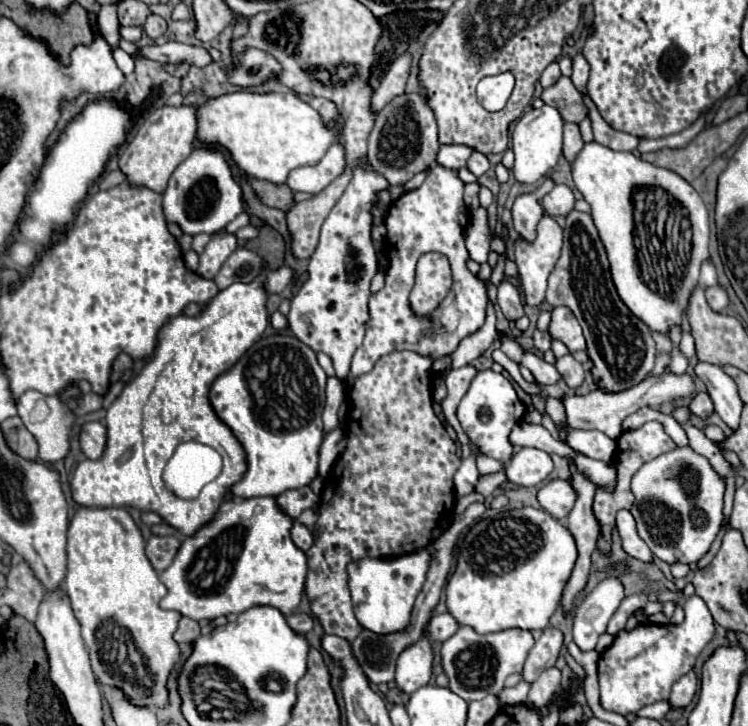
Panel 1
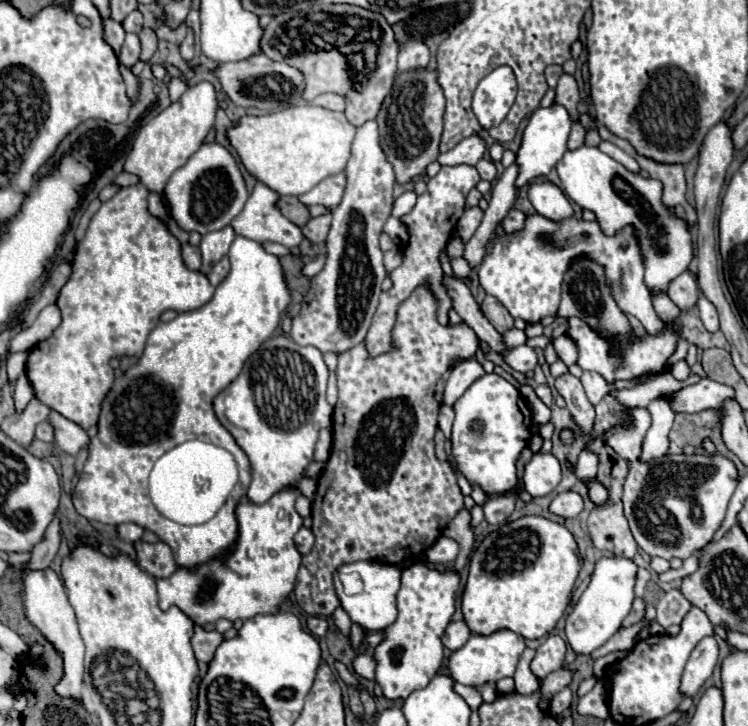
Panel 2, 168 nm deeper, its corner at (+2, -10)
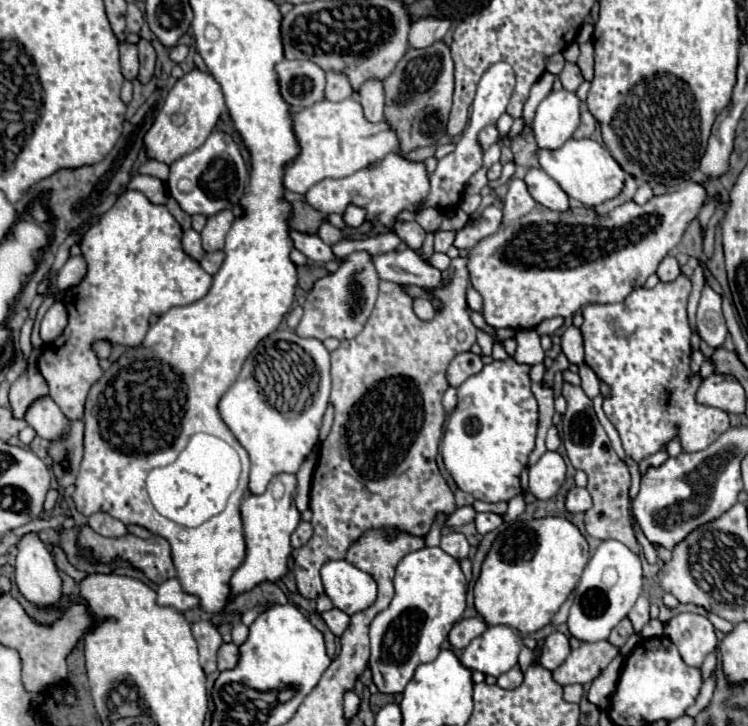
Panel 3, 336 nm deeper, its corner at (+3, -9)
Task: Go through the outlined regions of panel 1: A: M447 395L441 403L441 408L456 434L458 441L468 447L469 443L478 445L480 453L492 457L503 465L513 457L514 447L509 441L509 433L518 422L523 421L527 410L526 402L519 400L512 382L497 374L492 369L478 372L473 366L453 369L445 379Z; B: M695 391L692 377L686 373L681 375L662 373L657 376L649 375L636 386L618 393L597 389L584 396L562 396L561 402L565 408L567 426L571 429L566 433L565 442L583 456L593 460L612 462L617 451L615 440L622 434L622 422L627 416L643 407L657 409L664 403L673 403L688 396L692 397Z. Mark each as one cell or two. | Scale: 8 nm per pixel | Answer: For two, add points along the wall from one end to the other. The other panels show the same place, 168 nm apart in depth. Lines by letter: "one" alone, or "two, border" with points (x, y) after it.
A: two, border (477, 371), (456, 408), (457, 419), (469, 442)
B: two, border (571, 429), (597, 429), (614, 441)

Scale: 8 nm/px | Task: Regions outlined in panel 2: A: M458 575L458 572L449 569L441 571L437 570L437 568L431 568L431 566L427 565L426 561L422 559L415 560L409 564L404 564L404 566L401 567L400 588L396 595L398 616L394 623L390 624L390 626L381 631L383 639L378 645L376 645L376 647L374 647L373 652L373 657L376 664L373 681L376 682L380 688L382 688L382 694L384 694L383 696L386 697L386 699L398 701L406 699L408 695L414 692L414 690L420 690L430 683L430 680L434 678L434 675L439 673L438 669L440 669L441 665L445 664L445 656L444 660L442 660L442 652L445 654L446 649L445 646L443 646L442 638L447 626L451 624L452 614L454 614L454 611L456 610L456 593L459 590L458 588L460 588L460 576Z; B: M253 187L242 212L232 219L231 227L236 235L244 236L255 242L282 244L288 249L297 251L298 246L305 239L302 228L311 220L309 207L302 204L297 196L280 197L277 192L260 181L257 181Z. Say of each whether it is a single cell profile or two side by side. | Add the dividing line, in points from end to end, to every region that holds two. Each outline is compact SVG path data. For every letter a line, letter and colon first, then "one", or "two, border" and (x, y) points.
A: one
B: two, border (280, 197), (276, 204), (277, 208), (301, 229)

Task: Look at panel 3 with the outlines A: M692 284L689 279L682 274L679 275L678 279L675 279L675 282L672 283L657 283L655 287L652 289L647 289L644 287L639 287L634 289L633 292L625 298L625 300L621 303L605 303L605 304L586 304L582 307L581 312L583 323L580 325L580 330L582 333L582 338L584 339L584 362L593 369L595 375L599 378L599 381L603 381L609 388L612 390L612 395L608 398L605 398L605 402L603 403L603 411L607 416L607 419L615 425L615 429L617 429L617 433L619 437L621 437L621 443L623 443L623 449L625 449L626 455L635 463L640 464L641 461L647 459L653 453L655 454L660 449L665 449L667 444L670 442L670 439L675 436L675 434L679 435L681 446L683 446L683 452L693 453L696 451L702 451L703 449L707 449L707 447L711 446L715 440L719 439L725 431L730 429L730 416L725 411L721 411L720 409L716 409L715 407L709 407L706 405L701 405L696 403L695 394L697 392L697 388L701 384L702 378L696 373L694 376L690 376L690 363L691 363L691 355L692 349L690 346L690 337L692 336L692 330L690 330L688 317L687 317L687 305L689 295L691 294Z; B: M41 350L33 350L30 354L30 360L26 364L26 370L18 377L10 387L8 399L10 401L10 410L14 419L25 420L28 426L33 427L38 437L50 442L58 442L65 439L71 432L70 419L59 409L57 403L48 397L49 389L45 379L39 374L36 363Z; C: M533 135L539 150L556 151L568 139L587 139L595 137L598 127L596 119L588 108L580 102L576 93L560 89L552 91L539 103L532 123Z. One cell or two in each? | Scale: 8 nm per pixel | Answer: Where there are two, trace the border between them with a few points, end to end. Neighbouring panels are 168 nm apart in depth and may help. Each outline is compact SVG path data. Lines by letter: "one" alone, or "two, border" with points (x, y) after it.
A: one
B: two, border (47, 396), (37, 398), (26, 409), (24, 419)
C: two, border (583, 105), (579, 110), (579, 122), (572, 132), (572, 137)

